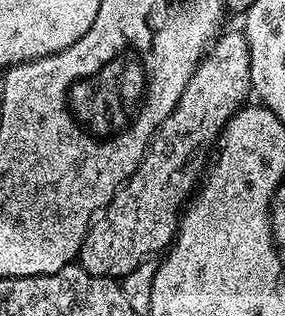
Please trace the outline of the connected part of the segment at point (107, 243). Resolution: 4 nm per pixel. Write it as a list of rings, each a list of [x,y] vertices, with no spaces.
[[[240,31],[227,32],[218,35],[197,63],[187,90],[183,90],[175,110],[158,126],[133,176],[121,185],[113,200],[89,225],[89,233],[81,244],[79,263],[91,274],[122,278],[135,271],[141,260],[156,252],[164,253],[172,244],[177,235],[177,222],[210,163],[222,130],[251,96],[247,42]]]

